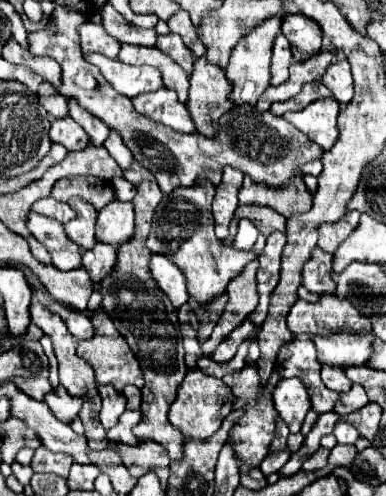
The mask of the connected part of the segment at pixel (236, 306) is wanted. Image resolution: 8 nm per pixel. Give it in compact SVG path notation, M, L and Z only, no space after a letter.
M250 261L244 267L244 271L236 279L232 279L232 283L228 285L226 293L230 299L228 299L228 305L226 305L218 325L214 327L212 337L206 343L202 343L204 357L212 357L218 343L222 339L226 339L226 335L230 335L230 331L234 331L234 327L240 327L244 323L244 319L250 315L250 311L254 311L254 307L258 305L256 271L258 271L258 261Z

